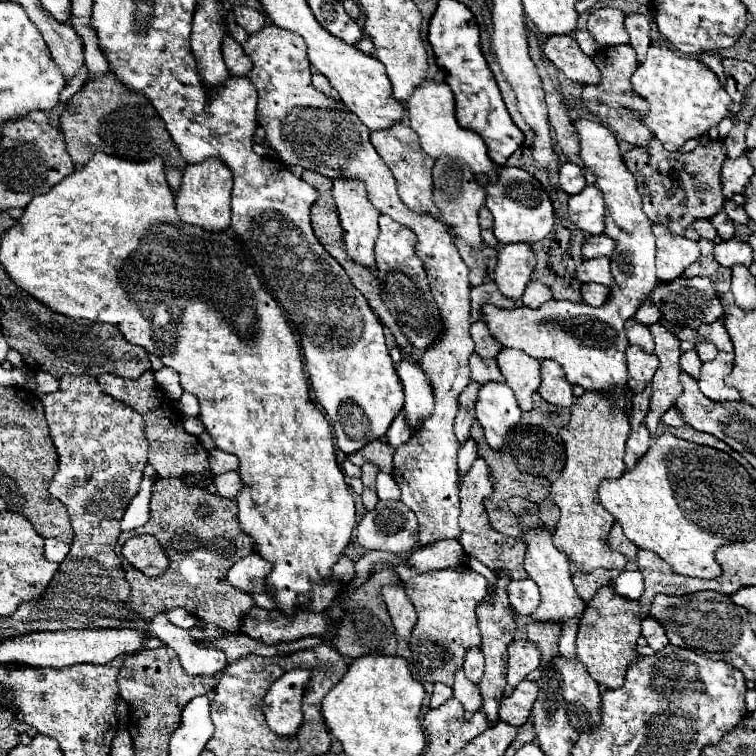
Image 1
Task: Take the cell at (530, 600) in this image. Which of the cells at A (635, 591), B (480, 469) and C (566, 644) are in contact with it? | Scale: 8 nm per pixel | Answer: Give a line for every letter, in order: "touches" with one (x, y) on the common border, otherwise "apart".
A: apart
B: touches (519, 579)
C: apart

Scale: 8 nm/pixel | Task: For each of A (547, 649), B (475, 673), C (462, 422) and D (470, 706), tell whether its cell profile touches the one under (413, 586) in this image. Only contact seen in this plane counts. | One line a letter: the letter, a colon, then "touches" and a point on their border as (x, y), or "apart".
A: apart
B: touches (466, 654)
C: apart
D: touches (454, 675)

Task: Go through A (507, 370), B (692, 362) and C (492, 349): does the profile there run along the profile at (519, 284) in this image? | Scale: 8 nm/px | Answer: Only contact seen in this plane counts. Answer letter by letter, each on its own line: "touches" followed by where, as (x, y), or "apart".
A: apart
B: apart
C: apart

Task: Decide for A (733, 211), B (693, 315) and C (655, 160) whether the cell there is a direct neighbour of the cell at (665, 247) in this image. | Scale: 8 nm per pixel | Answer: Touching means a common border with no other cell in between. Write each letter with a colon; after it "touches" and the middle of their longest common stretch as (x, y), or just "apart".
A: apart
B: touches (673, 279)
C: touches (668, 229)

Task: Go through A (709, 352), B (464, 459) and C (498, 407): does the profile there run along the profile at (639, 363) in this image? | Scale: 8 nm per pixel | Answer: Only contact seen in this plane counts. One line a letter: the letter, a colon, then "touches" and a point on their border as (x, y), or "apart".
A: apart
B: apart
C: apart

